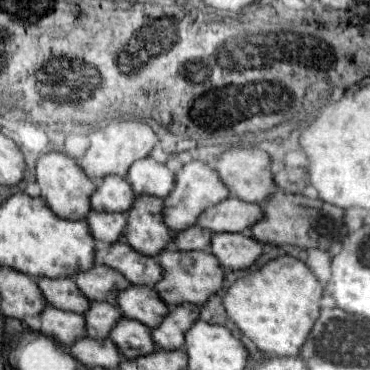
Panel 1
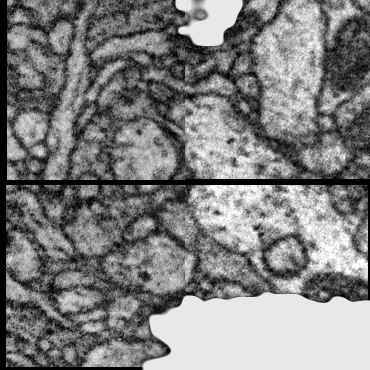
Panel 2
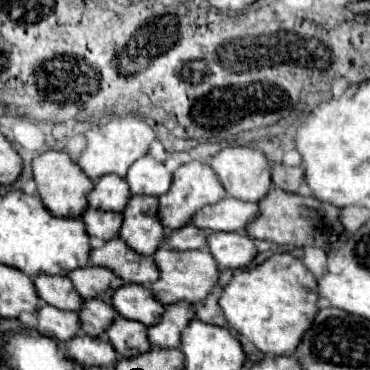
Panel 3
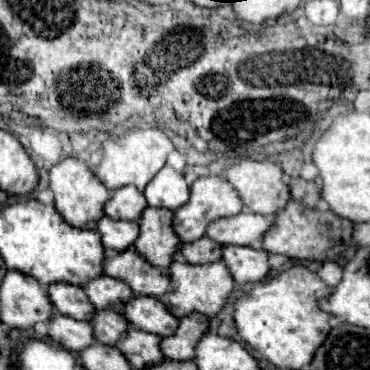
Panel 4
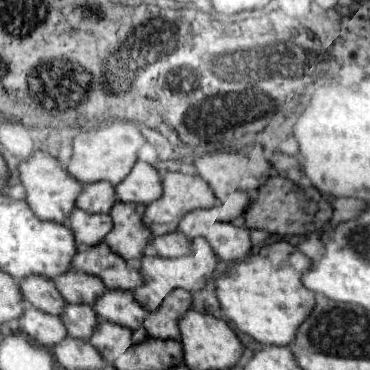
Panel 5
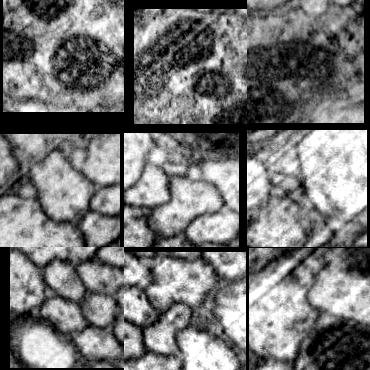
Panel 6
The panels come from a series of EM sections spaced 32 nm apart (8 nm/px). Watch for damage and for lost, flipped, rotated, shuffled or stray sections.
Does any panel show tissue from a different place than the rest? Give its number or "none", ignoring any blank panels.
2

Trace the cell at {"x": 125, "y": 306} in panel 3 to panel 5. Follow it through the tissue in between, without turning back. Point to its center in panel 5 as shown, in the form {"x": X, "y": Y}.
{"x": 116, "y": 306}

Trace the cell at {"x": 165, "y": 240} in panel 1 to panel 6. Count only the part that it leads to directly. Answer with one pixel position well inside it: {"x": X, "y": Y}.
{"x": 135, "y": 241}

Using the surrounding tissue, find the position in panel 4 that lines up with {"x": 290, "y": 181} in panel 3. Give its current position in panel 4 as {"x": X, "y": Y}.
{"x": 310, "y": 196}

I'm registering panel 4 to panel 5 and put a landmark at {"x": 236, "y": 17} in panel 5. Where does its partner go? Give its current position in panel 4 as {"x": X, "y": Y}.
{"x": 264, "y": 24}

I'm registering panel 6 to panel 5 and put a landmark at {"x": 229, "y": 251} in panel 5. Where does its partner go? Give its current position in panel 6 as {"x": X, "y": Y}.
{"x": 235, "y": 270}

